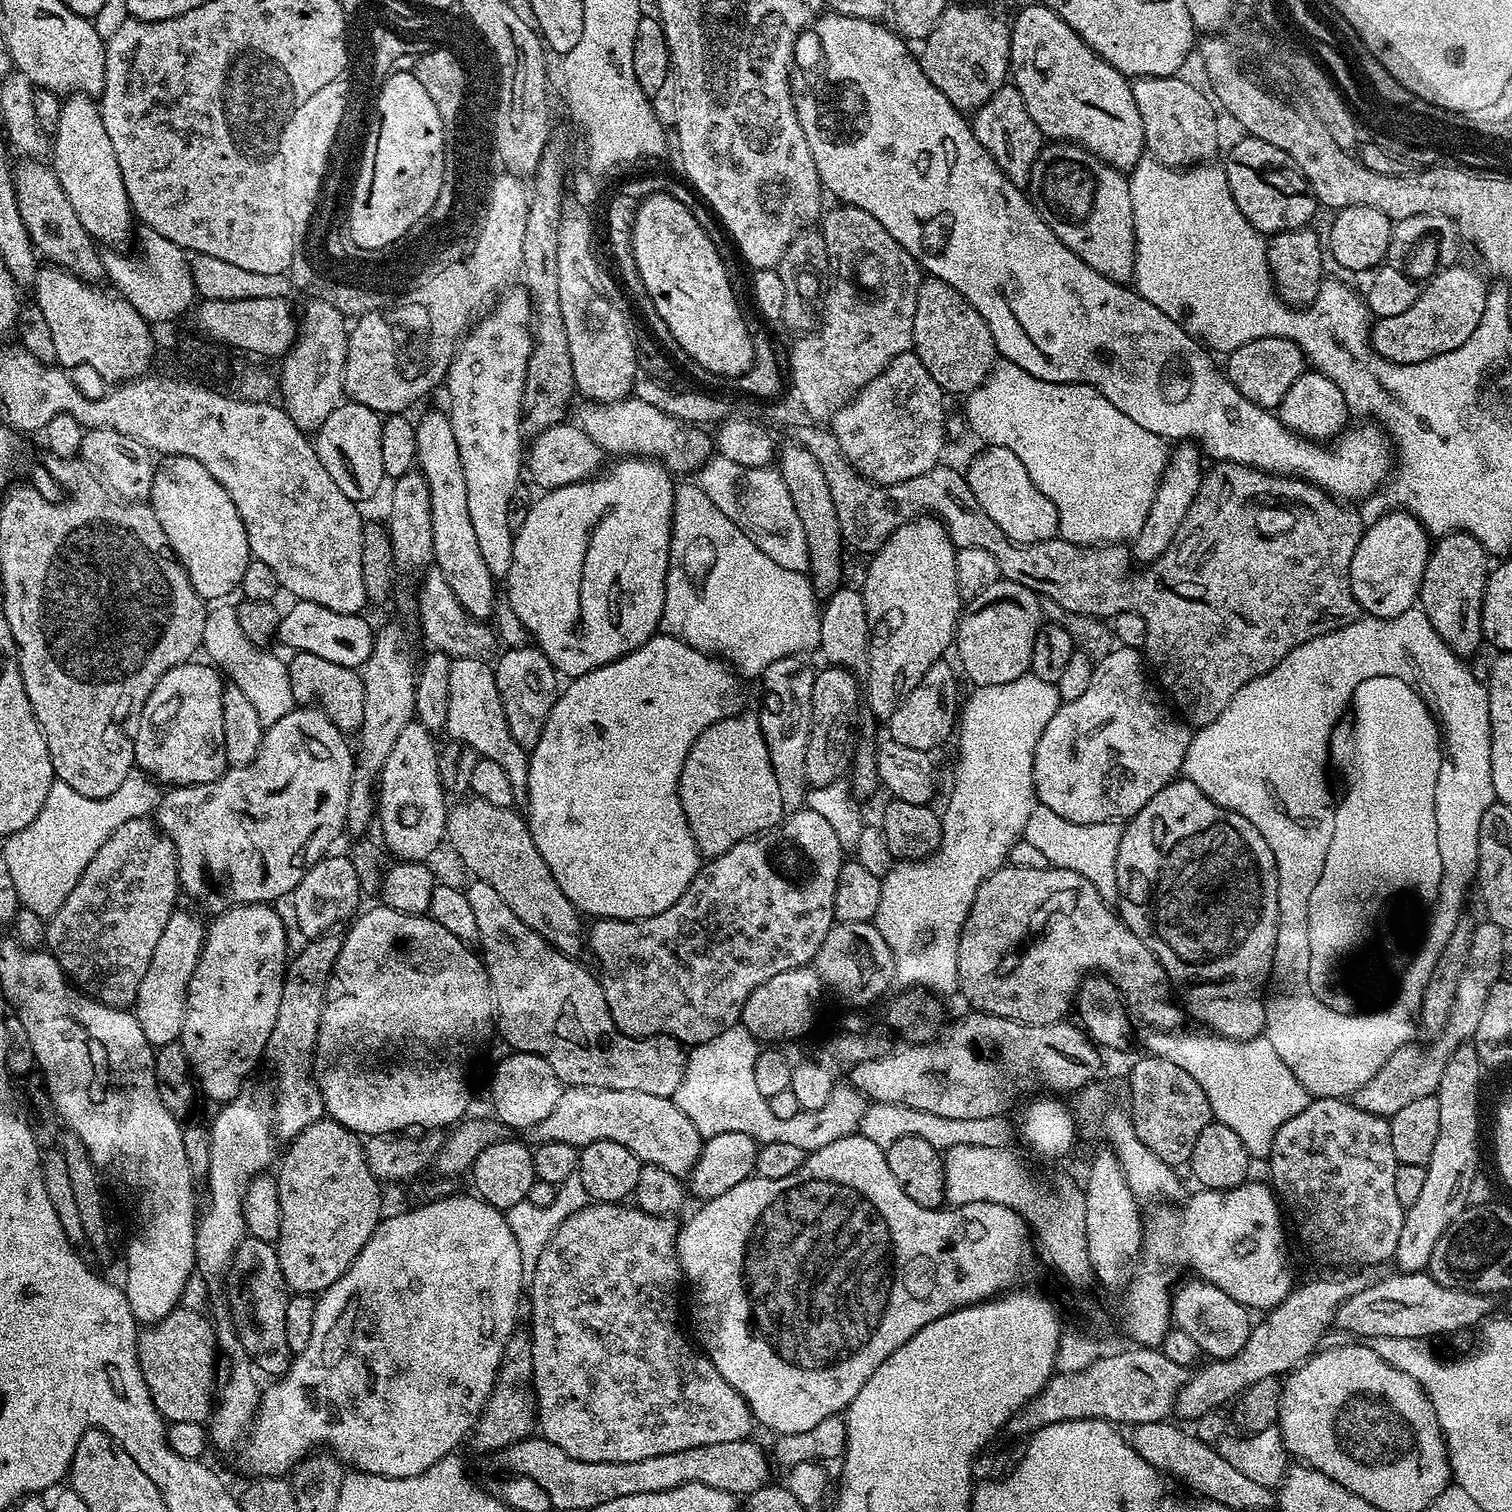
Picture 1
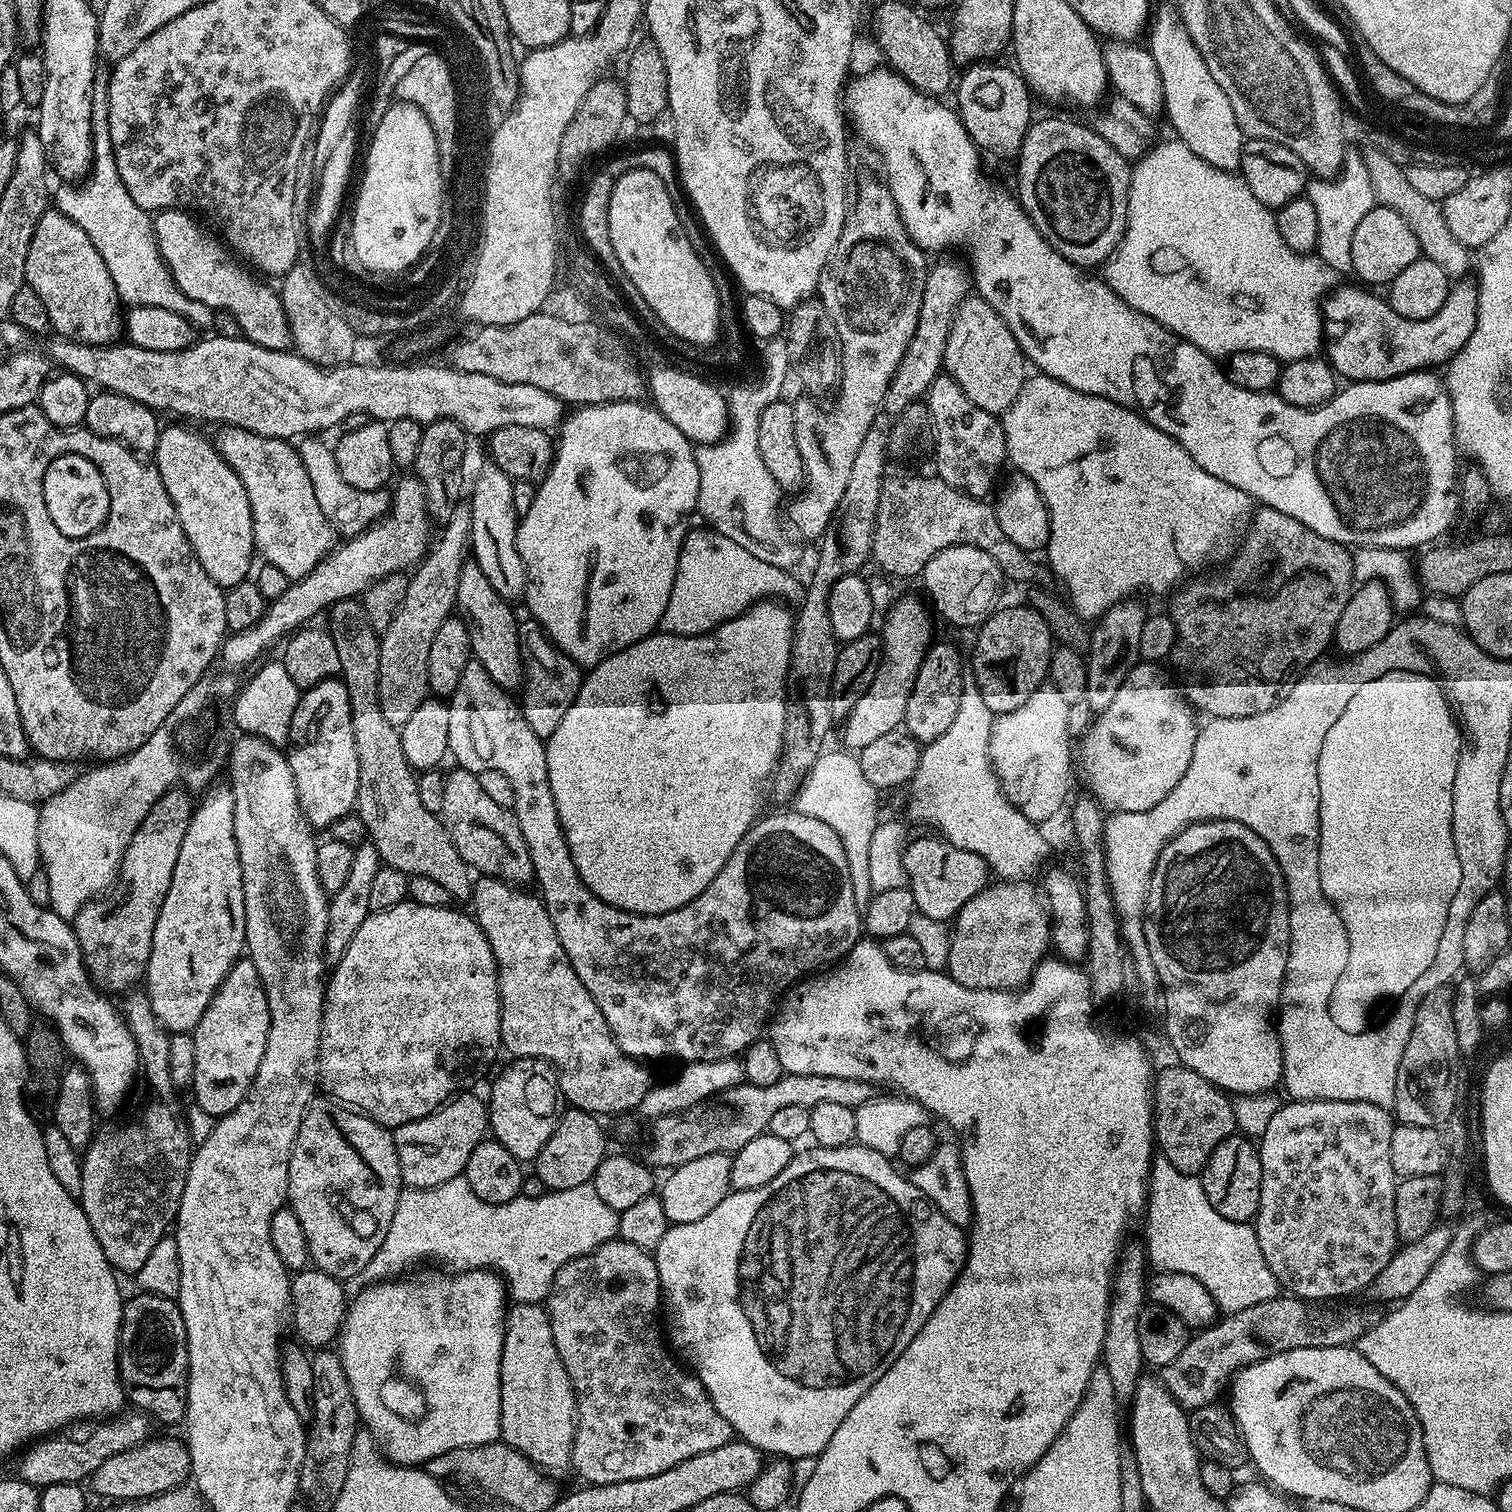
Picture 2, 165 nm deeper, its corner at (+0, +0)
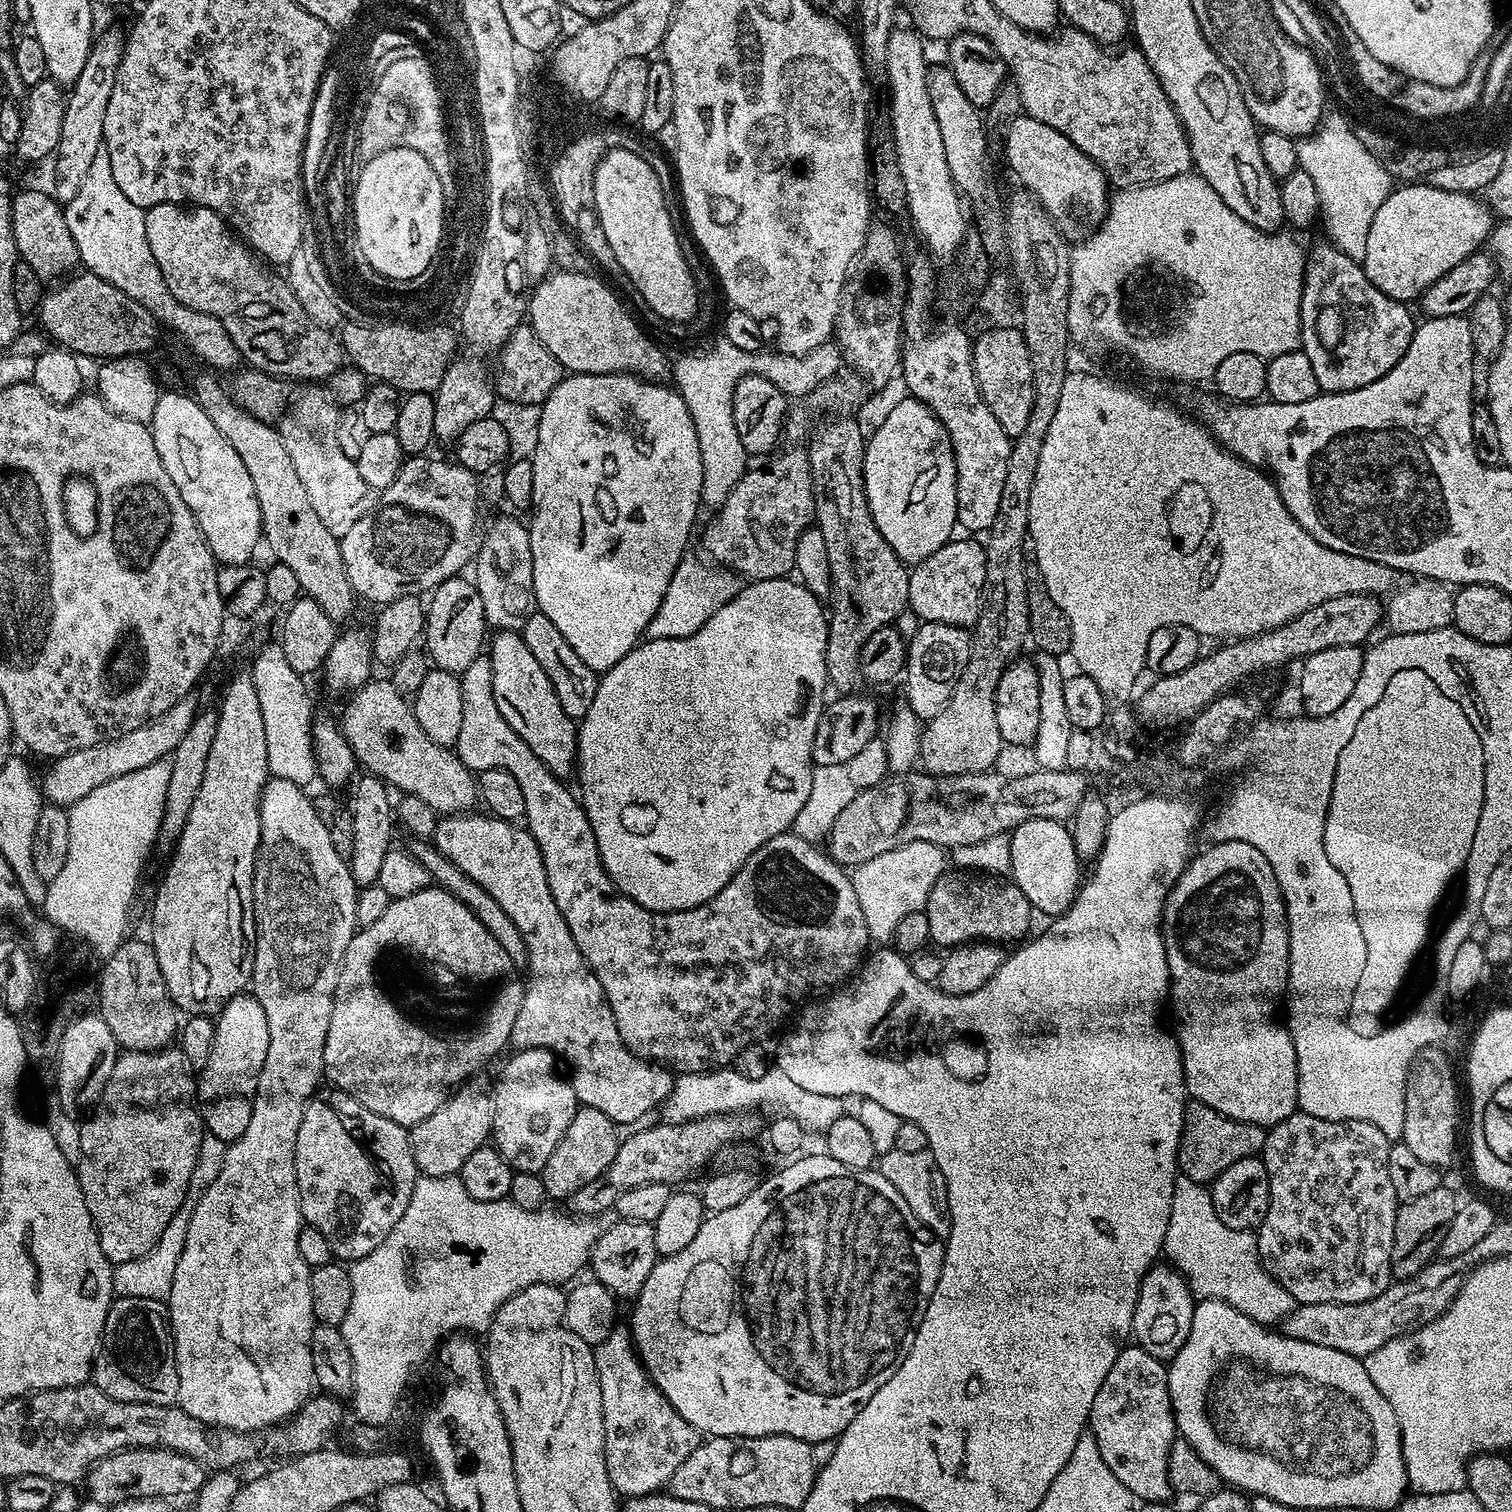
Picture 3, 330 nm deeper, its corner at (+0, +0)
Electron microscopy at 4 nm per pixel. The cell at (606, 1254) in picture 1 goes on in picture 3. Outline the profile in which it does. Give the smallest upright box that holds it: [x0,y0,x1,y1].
[592,1326,710,1502]

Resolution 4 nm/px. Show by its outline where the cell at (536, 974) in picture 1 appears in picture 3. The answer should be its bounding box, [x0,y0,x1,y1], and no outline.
[434,814,673,1125]

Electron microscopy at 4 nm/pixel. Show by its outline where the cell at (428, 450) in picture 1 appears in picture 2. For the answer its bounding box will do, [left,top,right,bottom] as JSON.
[455,562,524,690]

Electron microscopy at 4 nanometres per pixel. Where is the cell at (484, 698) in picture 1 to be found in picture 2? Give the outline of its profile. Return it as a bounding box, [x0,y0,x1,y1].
[447,658,862,1062]

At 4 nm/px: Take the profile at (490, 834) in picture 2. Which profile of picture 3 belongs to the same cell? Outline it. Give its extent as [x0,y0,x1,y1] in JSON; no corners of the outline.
[338,679,478,817]

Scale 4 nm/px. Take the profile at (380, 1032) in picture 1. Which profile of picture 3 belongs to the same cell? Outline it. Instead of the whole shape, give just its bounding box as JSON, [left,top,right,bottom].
[324,887,524,1126]

